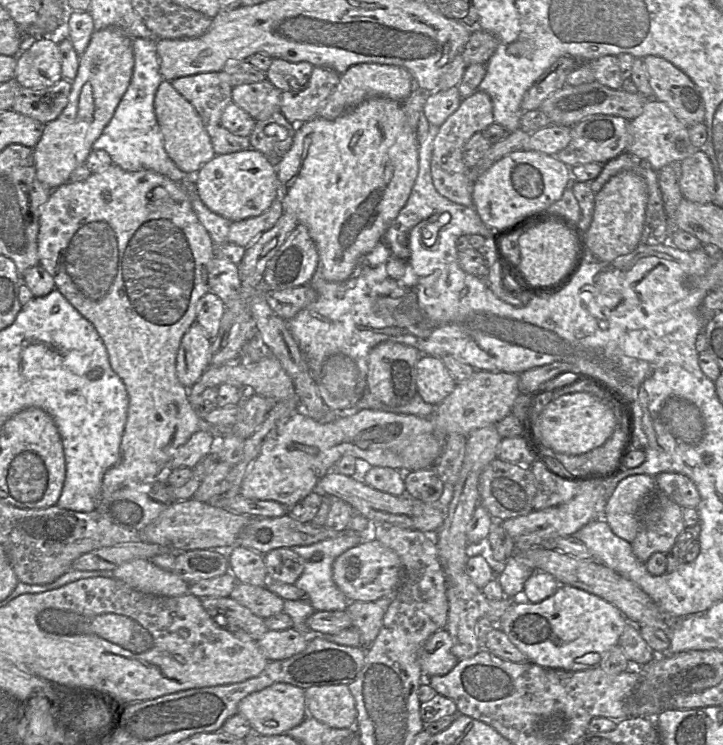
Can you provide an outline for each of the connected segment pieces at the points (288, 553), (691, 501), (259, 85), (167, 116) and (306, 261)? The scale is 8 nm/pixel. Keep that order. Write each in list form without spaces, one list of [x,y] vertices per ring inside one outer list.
[[[275,548],[264,555],[268,579],[294,584],[304,571],[304,559],[291,548]]]
[[[663,472],[655,477],[658,492],[669,497],[682,508],[698,508],[701,502],[700,493],[695,483],[679,473]]]
[[[268,79],[232,87],[232,101],[256,121],[280,112],[281,90]]]
[[[163,80],[154,98],[154,111],[163,136],[163,146],[175,165],[187,174],[197,171],[216,154],[210,137],[194,107],[172,86],[171,81]]]
[[[298,223],[268,262],[263,285],[267,291],[306,285],[315,274],[318,262],[318,250],[307,227]]]

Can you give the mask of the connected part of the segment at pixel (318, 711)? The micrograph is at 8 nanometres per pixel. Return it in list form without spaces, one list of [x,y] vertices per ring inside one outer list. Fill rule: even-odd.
[[[321,685],[304,690],[308,715],[331,728],[354,729],[355,699],[348,685]]]

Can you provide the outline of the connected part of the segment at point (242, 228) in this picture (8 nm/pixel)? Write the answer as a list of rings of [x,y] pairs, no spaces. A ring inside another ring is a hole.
[[[281,197],[260,215],[230,224],[227,242],[246,248],[263,232],[272,228],[284,213]]]

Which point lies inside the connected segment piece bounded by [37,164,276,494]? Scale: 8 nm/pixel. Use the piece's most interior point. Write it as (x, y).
(125, 248)

